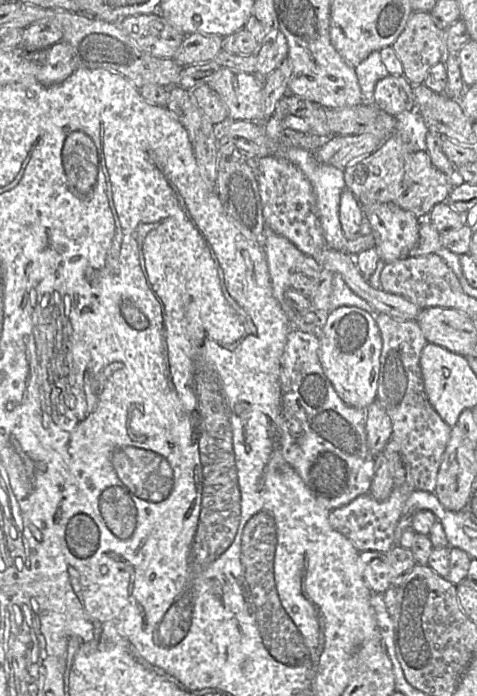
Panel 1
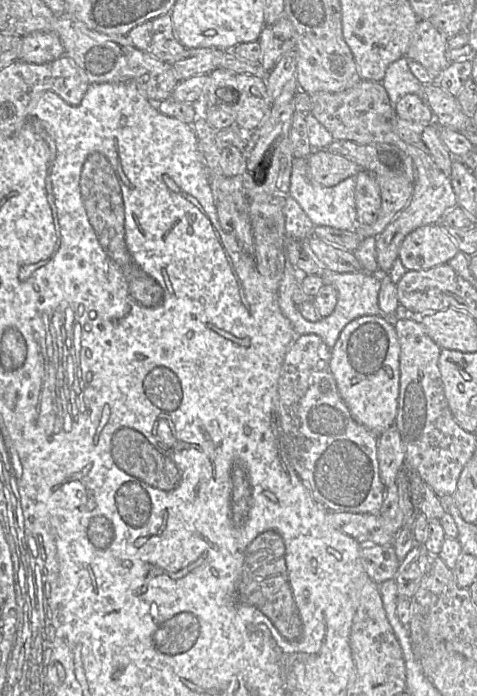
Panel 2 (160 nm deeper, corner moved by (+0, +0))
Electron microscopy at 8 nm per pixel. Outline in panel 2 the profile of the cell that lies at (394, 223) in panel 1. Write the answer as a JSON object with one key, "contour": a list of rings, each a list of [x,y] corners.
{"contour":[[[439,223],[419,227],[408,234],[398,259],[408,271],[420,271],[448,263],[459,251],[454,239]]]}

